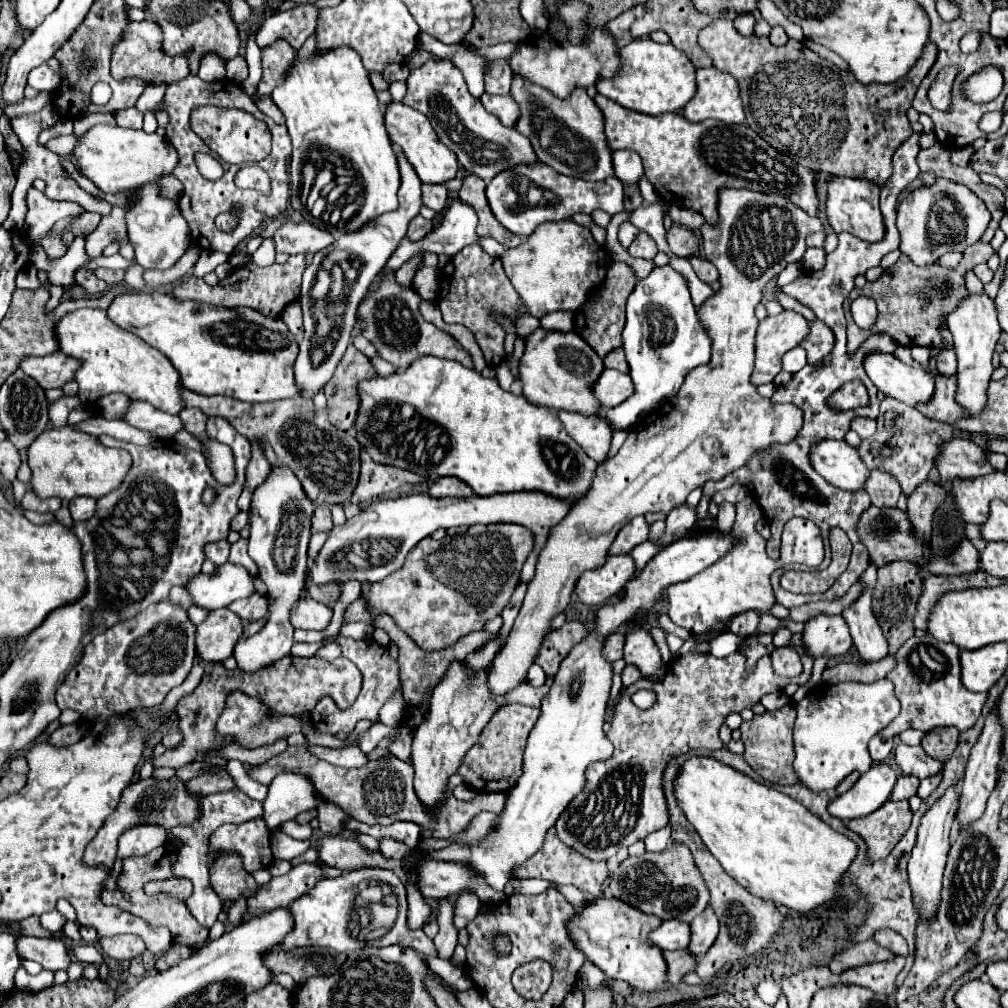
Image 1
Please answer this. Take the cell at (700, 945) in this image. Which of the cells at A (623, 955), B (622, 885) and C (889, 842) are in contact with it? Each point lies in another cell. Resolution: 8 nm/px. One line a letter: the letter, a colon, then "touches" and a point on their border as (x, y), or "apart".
A: apart
B: touches (700, 913)
C: apart

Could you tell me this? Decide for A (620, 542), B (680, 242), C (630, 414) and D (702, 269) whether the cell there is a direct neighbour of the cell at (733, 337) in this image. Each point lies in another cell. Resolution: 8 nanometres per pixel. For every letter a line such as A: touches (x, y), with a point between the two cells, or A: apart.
A: touches (620, 530)
B: touches (701, 242)
C: touches (686, 374)
D: touches (713, 264)

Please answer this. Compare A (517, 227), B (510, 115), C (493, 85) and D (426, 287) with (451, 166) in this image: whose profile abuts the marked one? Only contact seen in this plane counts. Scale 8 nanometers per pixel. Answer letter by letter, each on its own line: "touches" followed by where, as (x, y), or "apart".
A: apart
B: apart
C: apart
D: apart

